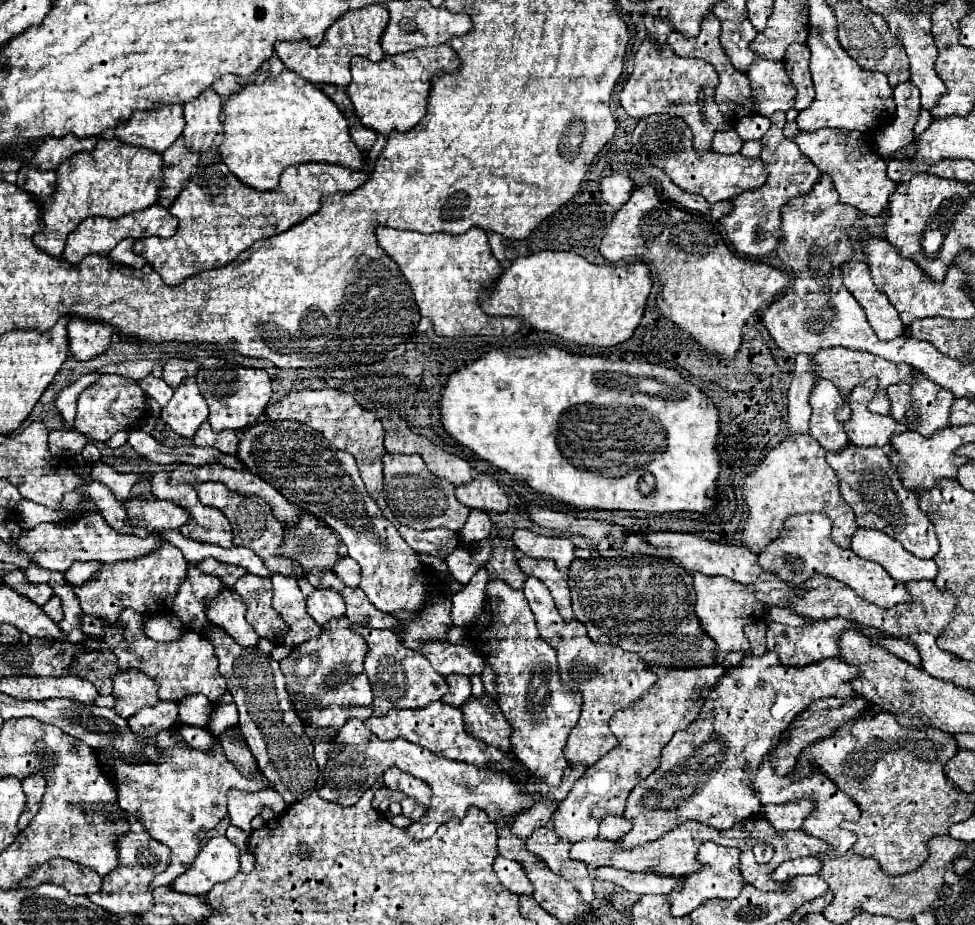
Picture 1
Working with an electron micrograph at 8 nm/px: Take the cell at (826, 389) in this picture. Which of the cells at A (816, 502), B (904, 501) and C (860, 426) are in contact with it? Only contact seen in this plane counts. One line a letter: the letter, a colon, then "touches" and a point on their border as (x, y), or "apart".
A: touches (816, 441)
B: touches (839, 451)
C: touches (846, 433)

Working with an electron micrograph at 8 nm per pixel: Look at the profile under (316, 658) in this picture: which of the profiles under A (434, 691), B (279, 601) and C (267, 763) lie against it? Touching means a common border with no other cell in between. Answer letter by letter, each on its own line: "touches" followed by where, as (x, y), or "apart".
A: touches (363, 661)
B: touches (309, 639)
C: touches (285, 683)

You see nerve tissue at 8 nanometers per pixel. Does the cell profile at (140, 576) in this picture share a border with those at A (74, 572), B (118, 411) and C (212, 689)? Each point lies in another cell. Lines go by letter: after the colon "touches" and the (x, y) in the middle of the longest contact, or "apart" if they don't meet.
A: touches (88, 578)
B: apart
C: touches (133, 610)

